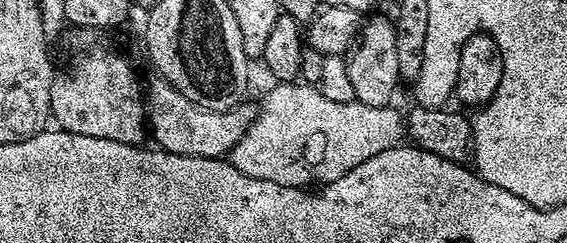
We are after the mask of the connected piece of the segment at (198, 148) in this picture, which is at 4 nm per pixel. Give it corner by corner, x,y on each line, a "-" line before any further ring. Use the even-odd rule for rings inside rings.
154,79
154,84
147,88
145,96
145,110
147,113
147,132
152,143
160,151
180,156
194,156
195,158
228,157
229,151
243,138
249,129
249,123
255,115
254,105
242,102
235,108
228,108
226,112
210,112
201,108
195,102
183,98
179,90
175,90
166,80

